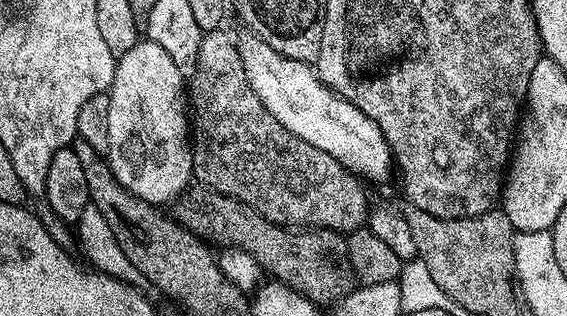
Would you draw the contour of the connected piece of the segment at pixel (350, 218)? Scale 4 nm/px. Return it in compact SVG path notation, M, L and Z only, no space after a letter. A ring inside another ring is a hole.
M221 27L204 34L198 47L196 69L186 85L186 101L190 106L192 175L204 178L204 181L226 193L243 197L252 205L259 206L268 217L275 218L279 225L297 231L333 229L335 233L347 235L355 229L365 228L365 214L369 212L370 204L360 186L361 178L330 155L318 151L318 147L310 147L310 143L286 131L286 127L282 127L282 123L266 111L246 79L237 38L232 38L226 30Z

